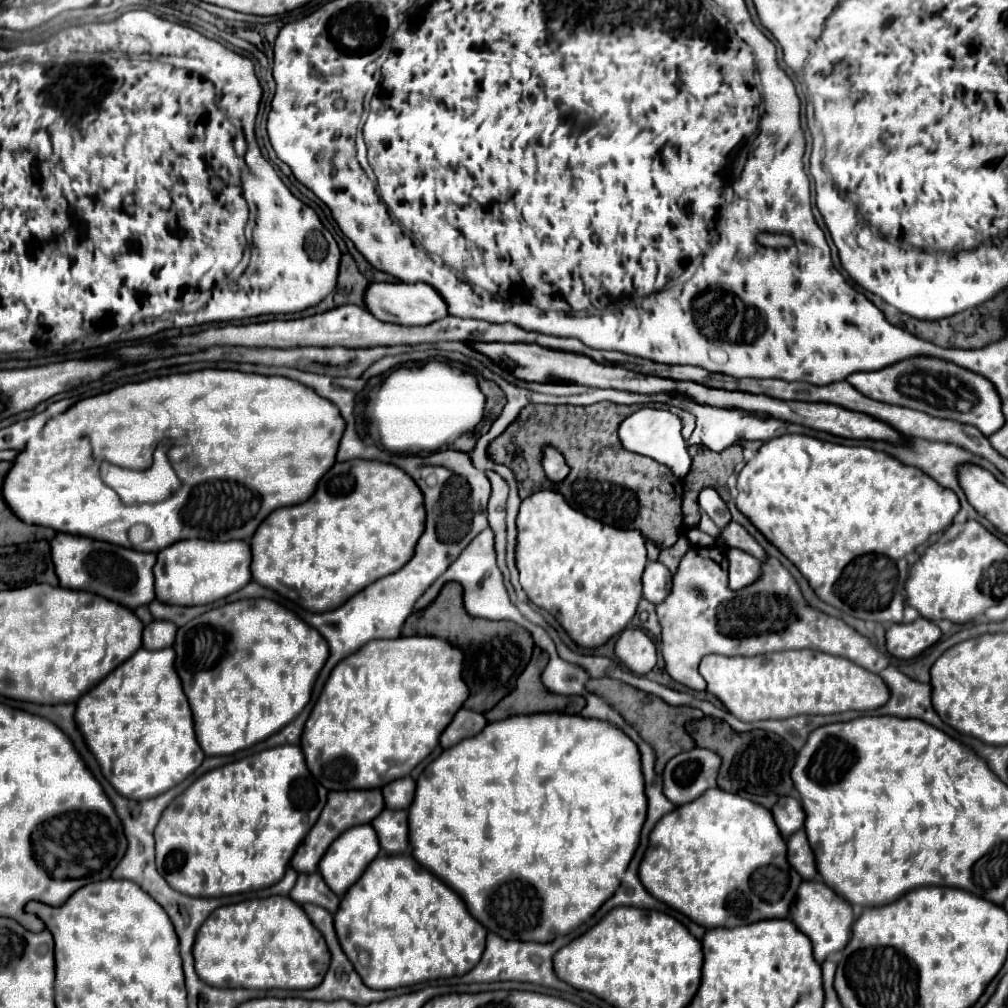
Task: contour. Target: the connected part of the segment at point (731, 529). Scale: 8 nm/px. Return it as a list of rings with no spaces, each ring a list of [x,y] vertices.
[[[731,521],[731,523],[721,531],[721,535],[717,537],[717,543],[715,543],[717,549],[719,549],[719,543],[721,543],[725,549],[741,549],[741,551],[753,555],[755,559],[761,562],[767,558],[765,551],[757,545],[757,541],[755,541],[741,525],[737,525],[735,521]]]

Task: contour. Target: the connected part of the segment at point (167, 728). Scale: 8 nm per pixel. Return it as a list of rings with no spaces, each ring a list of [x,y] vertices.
[[[139,649],[133,657],[113,669],[101,683],[87,691],[75,703],[75,723],[87,749],[95,755],[103,777],[113,785],[113,789],[135,801],[157,797],[171,787],[187,779],[205,759],[193,731],[193,717],[183,693],[181,679],[173,669],[173,649]]]

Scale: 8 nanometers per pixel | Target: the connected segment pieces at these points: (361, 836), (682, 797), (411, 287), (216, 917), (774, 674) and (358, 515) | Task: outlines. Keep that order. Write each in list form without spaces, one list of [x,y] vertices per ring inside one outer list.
[[[371,825],[349,829],[349,833],[343,833],[337,837],[337,841],[333,841],[329,853],[325,853],[325,857],[319,861],[319,873],[329,889],[333,889],[337,897],[343,897],[349,885],[361,877],[377,853],[377,835],[373,833]]]
[[[691,749],[673,757],[663,771],[663,793],[673,805],[695,801],[709,787],[715,787],[715,775],[721,759],[709,749]]]
[[[371,283],[363,295],[365,307],[379,321],[397,325],[429,325],[447,315],[447,305],[441,295],[427,283]]]
[[[281,895],[267,897],[267,899],[249,899],[249,901],[241,901],[235,905],[225,905],[225,907],[215,909],[207,917],[207,921],[201,925],[201,929],[197,931],[195,945],[193,945],[193,957],[195,957],[195,971],[201,977],[201,981],[213,987],[229,987],[229,989],[237,989],[237,987],[243,987],[243,989],[313,989],[323,981],[329,969],[329,949],[325,945],[325,939],[321,937],[321,933],[317,933],[317,929],[313,929],[313,923],[309,921],[309,917],[305,917],[305,911],[301,909],[301,905]]]
[[[779,651],[755,657],[707,655],[699,665],[699,673],[707,681],[707,691],[745,723],[797,715],[829,715],[851,709],[873,711],[889,699],[889,689],[879,675],[857,667],[849,659],[821,651]]]
[[[351,459],[351,461],[343,461],[343,463],[335,463],[317,483],[315,493],[299,505],[293,507],[281,507],[277,511],[273,511],[255,531],[253,539],[251,539],[251,555],[253,555],[253,563],[251,563],[251,575],[253,581],[277,591],[279,595],[283,595],[289,601],[299,603],[303,609],[307,611],[327,611],[327,609],[335,609],[337,605],[343,605],[353,593],[359,593],[361,589],[365,589],[365,585],[371,585],[373,581],[385,577],[387,573],[395,573],[397,569],[401,569],[401,565],[405,565],[405,561],[409,561],[409,557],[413,555],[413,545],[417,543],[417,539],[421,537],[423,529],[425,529],[425,507],[423,507],[423,497],[421,491],[417,489],[415,481],[405,475],[401,469],[397,469],[395,465],[389,463],[381,463],[381,461],[365,461],[365,459]]]

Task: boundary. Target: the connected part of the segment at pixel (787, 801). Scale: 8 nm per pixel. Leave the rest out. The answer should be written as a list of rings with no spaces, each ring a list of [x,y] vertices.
[[[779,797],[779,801],[771,809],[771,813],[773,813],[775,825],[779,827],[779,833],[783,835],[783,839],[791,837],[797,829],[803,827],[805,811],[803,811],[801,803],[793,797]]]

